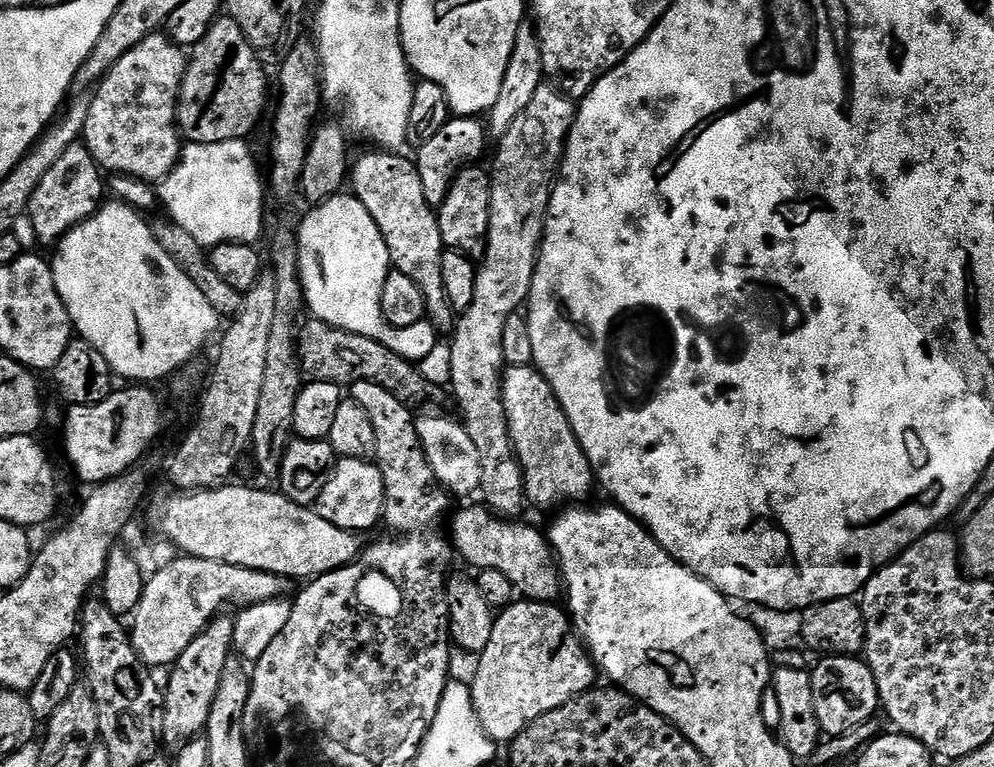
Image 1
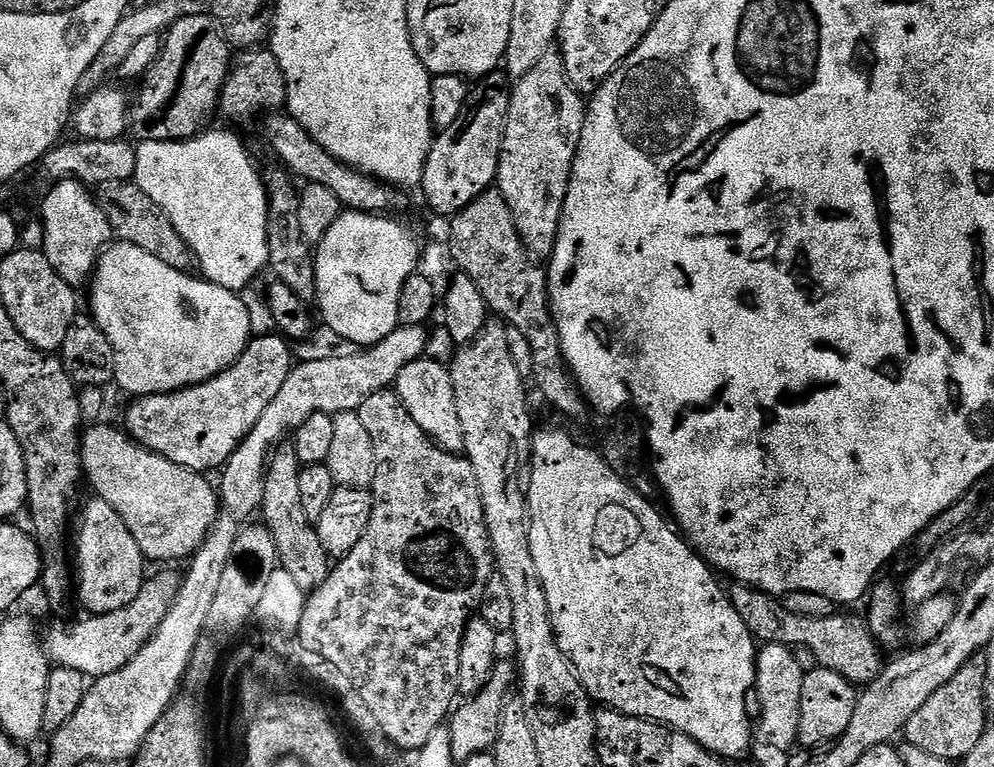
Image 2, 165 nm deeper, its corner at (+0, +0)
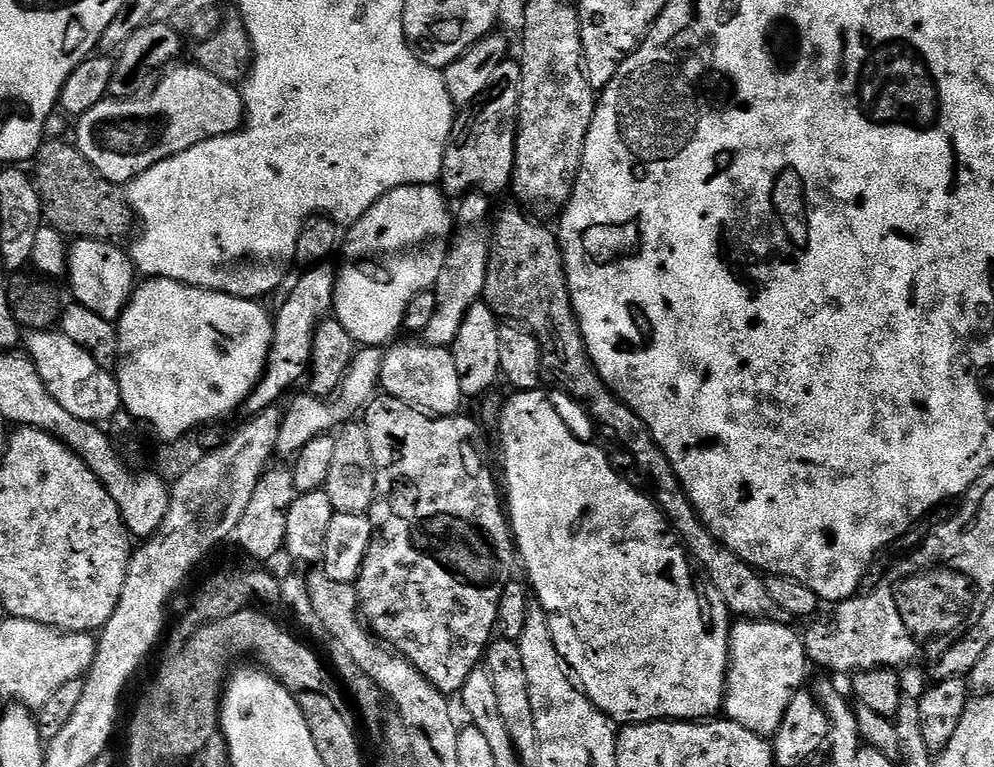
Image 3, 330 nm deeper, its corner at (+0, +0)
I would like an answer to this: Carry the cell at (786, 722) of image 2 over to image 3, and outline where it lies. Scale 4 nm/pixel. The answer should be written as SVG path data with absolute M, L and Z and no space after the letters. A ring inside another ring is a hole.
M741 619L731 625L728 638L728 682L724 686L723 715L765 738L775 736L782 726L786 706L790 706L790 698L805 687L804 679L810 669L808 649L802 636L786 625L776 623L772 620Z

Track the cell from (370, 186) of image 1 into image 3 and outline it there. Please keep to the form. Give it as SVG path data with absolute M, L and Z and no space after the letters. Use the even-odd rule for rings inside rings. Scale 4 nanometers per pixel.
M192 62L176 67L169 67L145 96L106 98L75 121L76 148L97 176L127 186L134 177L146 174L150 166L158 166L158 162L182 154L198 142L222 138L243 128L244 97L237 85L214 78L214 74Z

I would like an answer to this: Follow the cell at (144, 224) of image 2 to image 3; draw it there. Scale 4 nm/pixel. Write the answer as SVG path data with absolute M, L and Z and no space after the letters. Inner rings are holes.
M64 138L49 139L41 144L34 157L34 183L47 227L55 228L64 238L120 242L123 236L131 237L134 213L125 189L97 176L75 143L66 141Z

